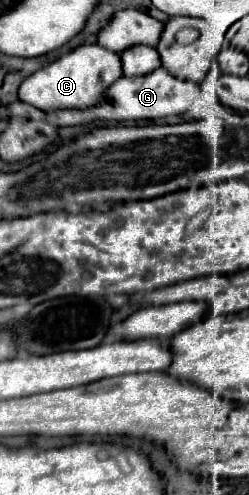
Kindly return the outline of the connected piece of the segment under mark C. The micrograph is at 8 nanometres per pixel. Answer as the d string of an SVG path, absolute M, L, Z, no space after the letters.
M84 44L42 70L30 74L18 90L18 98L40 110L64 110L64 108L88 108L94 106L102 92L122 76L120 54L108 52L98 44Z

